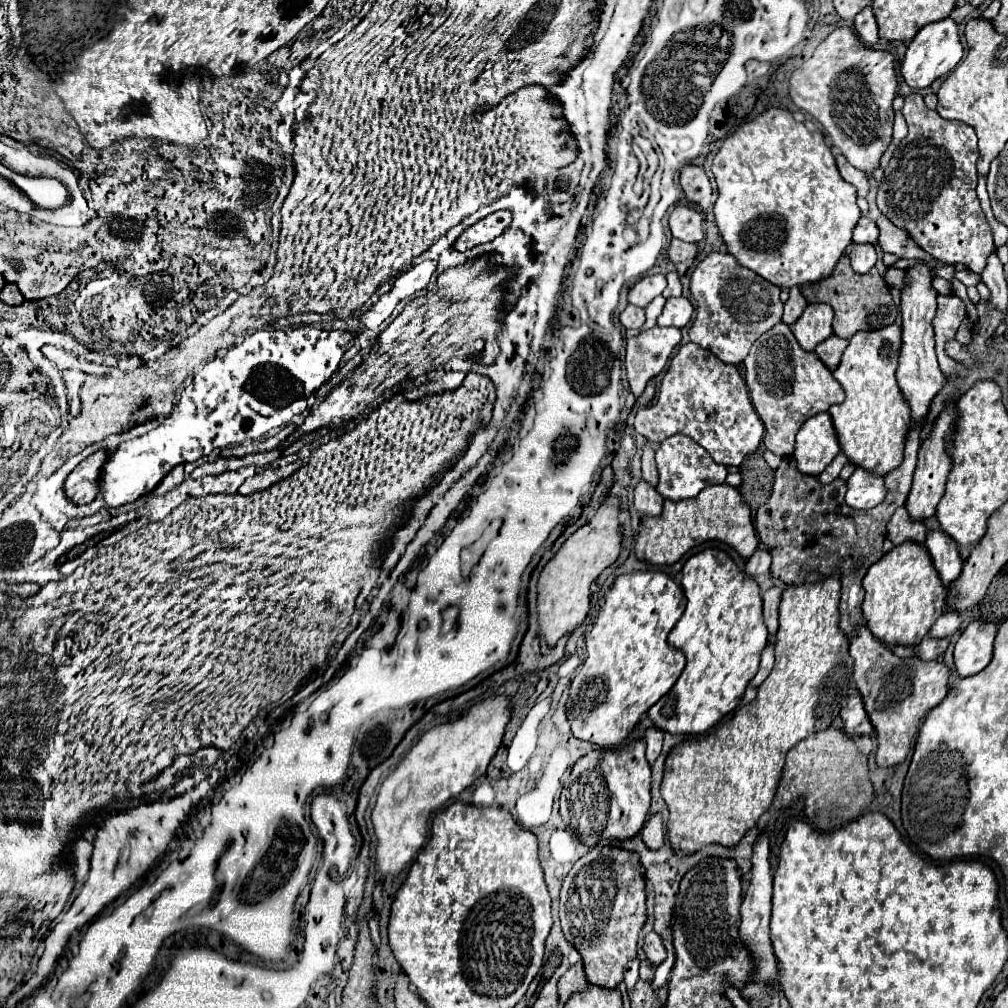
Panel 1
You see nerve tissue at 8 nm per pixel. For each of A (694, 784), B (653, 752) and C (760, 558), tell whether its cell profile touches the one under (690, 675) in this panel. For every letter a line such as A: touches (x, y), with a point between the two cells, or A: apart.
A: touches (705, 732)
B: touches (658, 728)
C: touches (750, 575)

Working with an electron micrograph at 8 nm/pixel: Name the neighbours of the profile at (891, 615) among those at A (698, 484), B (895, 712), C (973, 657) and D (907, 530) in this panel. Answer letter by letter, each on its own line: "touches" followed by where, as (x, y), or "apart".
A: apart
B: touches (876, 638)
C: apart
D: touches (911, 541)

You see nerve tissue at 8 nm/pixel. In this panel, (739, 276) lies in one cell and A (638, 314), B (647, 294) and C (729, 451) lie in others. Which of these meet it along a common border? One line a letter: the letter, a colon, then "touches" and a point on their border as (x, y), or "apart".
A: apart
B: apart
C: touches (714, 354)

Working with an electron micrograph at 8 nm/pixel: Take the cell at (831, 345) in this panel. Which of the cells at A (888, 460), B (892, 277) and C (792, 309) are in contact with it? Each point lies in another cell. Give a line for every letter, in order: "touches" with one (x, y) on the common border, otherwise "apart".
A: touches (841, 356)
B: apart
C: apart

